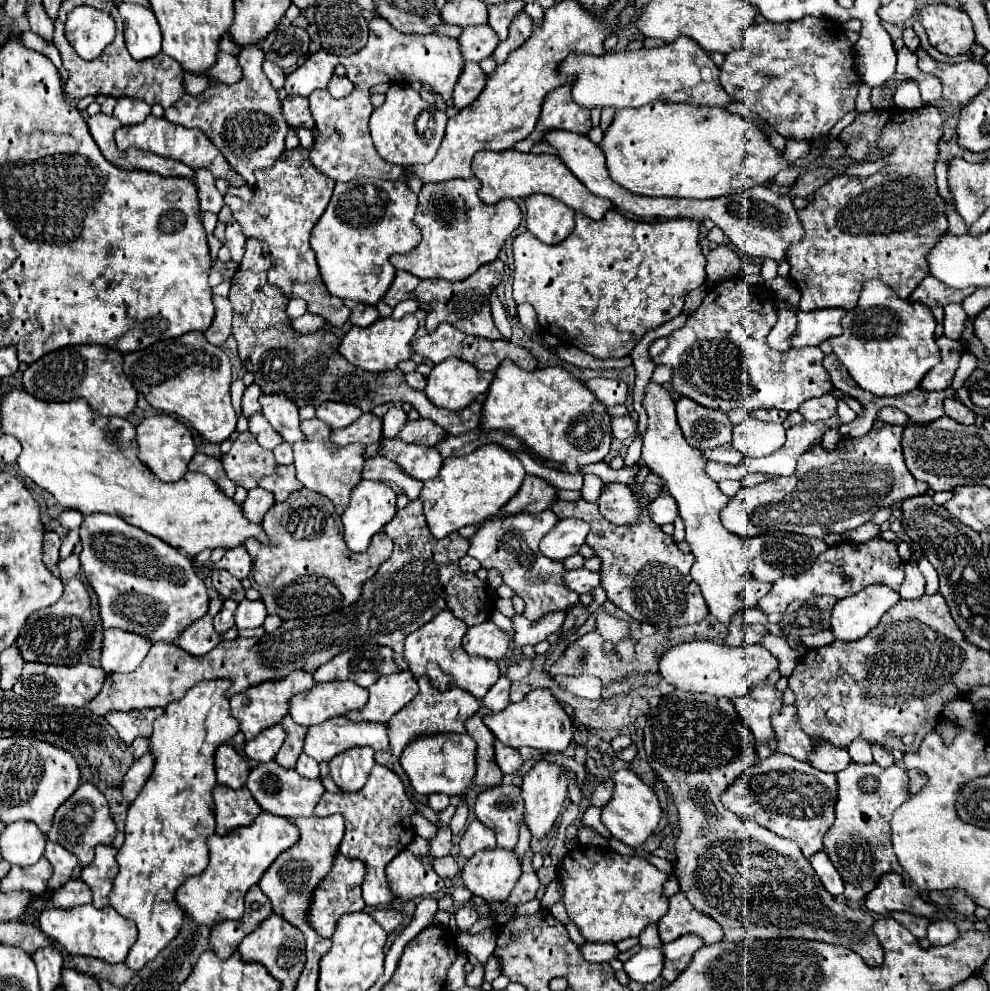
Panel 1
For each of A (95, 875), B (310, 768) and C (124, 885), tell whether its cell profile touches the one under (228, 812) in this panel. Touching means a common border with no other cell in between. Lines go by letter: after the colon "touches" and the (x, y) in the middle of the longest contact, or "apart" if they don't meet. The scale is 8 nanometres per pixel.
A: apart
B: apart
C: touches (213, 808)

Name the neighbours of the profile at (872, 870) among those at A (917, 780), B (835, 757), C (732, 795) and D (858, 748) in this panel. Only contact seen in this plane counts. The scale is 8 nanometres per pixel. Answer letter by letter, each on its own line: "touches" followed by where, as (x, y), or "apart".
A: touches (908, 781)
B: touches (844, 768)
C: touches (834, 810)
D: touches (862, 764)

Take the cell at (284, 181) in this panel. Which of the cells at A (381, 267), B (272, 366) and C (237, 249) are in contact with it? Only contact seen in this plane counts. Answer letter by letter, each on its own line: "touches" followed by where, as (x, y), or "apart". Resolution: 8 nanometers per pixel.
A: touches (315, 253)
B: touches (270, 266)
C: touches (240, 226)

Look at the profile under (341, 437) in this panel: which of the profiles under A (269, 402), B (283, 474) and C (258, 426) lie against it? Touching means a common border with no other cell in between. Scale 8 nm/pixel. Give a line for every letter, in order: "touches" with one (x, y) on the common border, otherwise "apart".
A: apart
B: apart
C: apart

